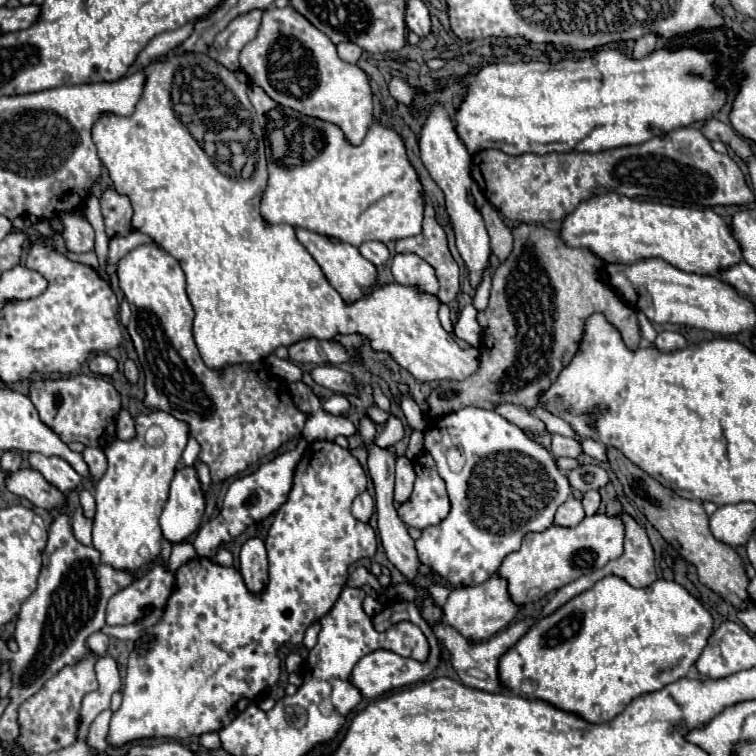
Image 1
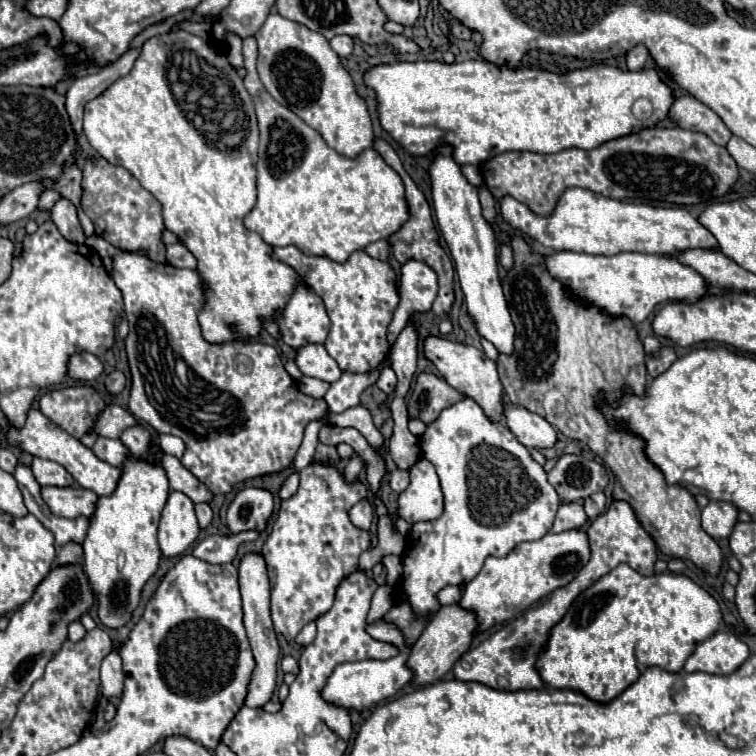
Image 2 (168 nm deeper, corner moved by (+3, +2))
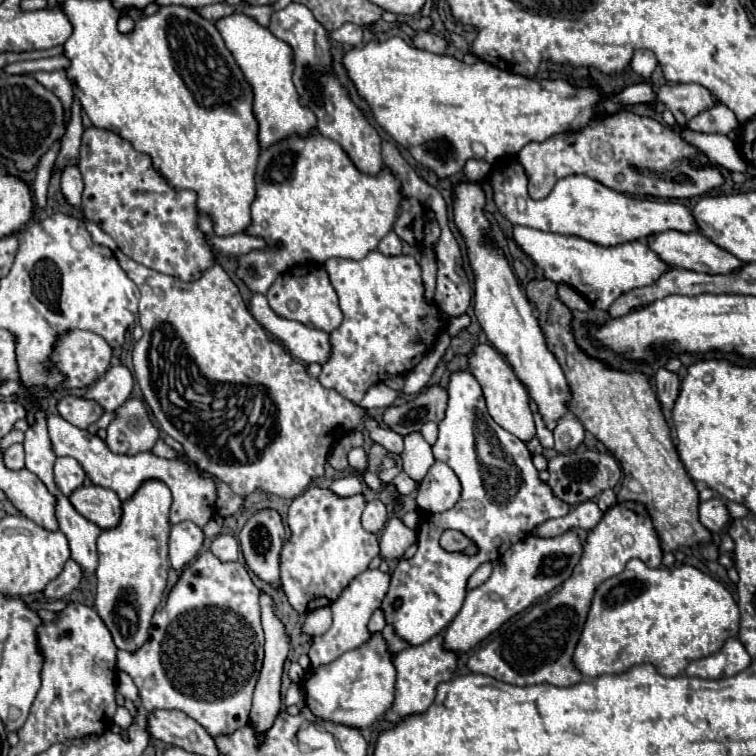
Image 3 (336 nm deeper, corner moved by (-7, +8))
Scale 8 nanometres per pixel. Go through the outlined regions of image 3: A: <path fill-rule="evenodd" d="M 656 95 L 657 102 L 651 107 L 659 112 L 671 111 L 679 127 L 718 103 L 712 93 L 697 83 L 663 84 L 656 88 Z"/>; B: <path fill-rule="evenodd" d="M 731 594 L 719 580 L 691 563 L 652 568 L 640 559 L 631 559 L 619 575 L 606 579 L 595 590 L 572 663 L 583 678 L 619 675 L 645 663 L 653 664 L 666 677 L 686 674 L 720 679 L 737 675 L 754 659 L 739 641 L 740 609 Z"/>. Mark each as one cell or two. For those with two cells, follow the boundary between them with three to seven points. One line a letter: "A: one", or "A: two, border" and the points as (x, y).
A: one
B: two, border (737, 637), (729, 636), (711, 654), (694, 658), (685, 667), (684, 673)

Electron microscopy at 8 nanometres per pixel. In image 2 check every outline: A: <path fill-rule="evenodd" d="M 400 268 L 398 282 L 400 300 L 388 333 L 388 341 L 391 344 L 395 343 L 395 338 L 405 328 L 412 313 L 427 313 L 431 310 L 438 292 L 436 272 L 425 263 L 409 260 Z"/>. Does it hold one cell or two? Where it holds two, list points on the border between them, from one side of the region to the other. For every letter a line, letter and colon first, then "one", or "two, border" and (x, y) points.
A: one

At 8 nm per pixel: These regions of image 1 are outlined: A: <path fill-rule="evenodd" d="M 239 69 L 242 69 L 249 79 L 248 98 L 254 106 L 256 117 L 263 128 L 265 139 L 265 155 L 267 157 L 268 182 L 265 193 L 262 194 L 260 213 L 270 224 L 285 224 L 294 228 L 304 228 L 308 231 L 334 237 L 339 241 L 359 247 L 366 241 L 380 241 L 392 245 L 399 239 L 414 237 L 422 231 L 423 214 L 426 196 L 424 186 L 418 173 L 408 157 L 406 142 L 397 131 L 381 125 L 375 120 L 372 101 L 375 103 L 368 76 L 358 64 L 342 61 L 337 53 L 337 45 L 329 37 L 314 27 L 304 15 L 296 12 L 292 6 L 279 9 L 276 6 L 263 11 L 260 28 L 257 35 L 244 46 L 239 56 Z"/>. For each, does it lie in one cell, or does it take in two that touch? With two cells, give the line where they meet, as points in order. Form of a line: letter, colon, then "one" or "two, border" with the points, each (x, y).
A: two, border (250, 85), (259, 86), (283, 106), (334, 123), (353, 144), (362, 140), (374, 119)

